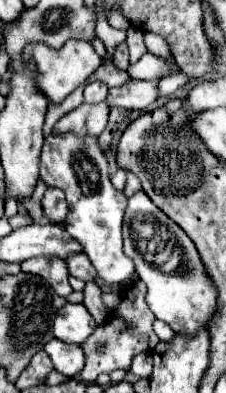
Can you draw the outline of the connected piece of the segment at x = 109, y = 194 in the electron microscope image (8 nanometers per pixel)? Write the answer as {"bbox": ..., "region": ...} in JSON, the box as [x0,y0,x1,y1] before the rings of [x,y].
{"bbox":[41,135,135,287],"region":[[[49,135],[41,151],[41,179],[47,187],[59,187],[67,195],[69,215],[65,219],[67,233],[79,241],[83,251],[89,255],[97,277],[105,287],[121,285],[135,271],[133,261],[123,253],[121,223],[127,207],[127,197],[117,191],[109,179],[107,159],[97,143],[97,139],[85,137],[53,137]]]}

